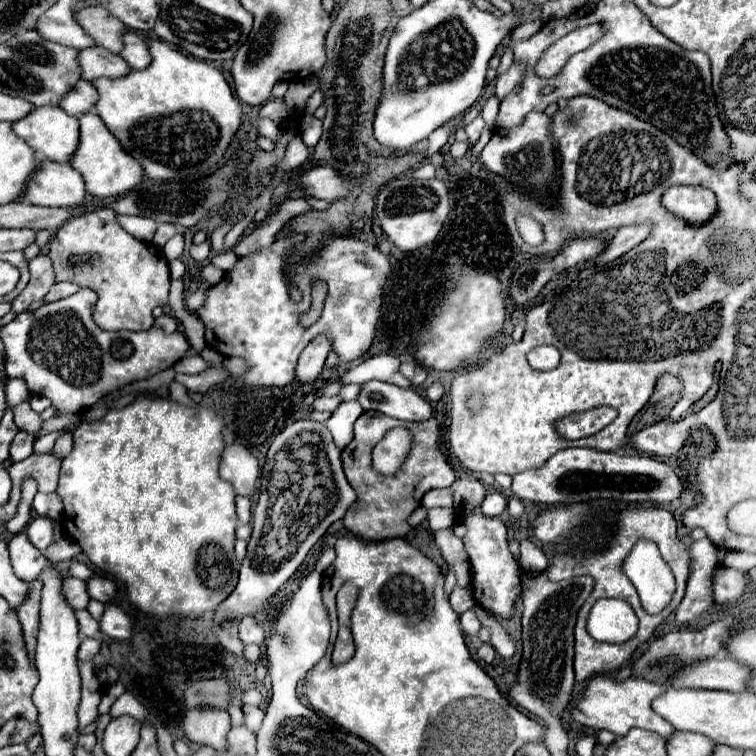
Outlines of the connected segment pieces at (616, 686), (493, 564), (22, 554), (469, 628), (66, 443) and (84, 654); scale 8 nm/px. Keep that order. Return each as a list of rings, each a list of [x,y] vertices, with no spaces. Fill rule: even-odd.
[[[596,674],[586,682],[586,688],[580,690],[574,704],[570,706],[570,712],[578,724],[592,730],[610,730],[616,736],[624,736],[630,728],[644,728],[668,738],[674,732],[674,728],[650,708],[650,702],[664,690],[666,688],[662,684],[648,682],[640,676],[618,680],[610,674]]]
[[[478,508],[468,510],[464,518],[464,524],[468,528],[464,536],[464,548],[470,556],[470,566],[474,570],[470,586],[474,590],[472,596],[476,604],[490,610],[494,616],[510,618],[516,612],[516,600],[520,596],[520,570],[512,558],[512,552],[508,550],[506,526],[500,518],[488,518]]]
[[[18,532],[10,538],[8,552],[10,552],[14,574],[24,582],[36,580],[48,564],[44,554],[34,544],[30,544],[26,532]]]
[[[470,608],[468,612],[464,612],[464,614],[460,616],[460,624],[462,624],[462,628],[464,628],[464,632],[466,632],[468,636],[476,636],[476,632],[478,632],[478,628],[480,628],[480,620],[478,620],[478,616],[476,616],[476,610]]]
[[[58,438],[56,440],[56,444],[54,444],[54,450],[52,450],[52,454],[56,456],[56,458],[64,458],[64,456],[68,456],[72,452],[72,438]]]
[[[88,638],[88,640],[84,640],[84,642],[80,644],[78,658],[80,658],[82,662],[94,660],[94,656],[98,654],[98,650],[100,650],[100,642],[98,642],[98,640],[94,640],[94,638]]]

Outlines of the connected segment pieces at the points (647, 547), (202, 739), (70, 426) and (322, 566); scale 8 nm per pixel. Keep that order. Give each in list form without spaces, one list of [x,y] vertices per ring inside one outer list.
[[[638,540],[624,560],[624,574],[632,580],[646,612],[658,614],[674,594],[674,576],[662,560],[656,544]]]
[[[190,708],[182,720],[182,730],[190,742],[224,750],[226,734],[230,730],[230,716],[222,708]]]
[[[65,414],[59,417],[54,417],[44,421],[40,432],[37,432],[34,436],[35,439],[38,439],[54,431],[73,431],[78,423],[79,414]]]
[[[333,547],[327,548],[322,556],[319,557],[318,562],[315,565],[315,570],[323,574],[334,562],[336,558],[336,553]]]

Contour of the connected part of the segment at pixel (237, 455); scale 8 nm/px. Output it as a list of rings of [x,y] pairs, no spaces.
[[[226,444],[220,458],[220,478],[230,482],[236,494],[252,496],[258,476],[258,460],[242,444]]]

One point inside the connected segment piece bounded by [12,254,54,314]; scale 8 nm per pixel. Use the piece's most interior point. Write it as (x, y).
(41, 276)

